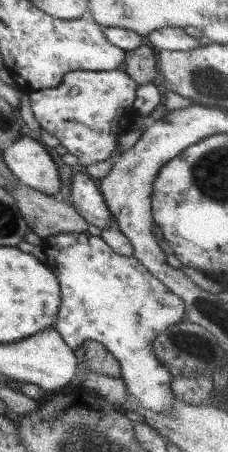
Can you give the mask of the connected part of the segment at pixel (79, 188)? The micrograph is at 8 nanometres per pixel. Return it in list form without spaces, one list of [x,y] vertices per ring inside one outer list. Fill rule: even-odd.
[[[73,171],[69,181],[71,187],[68,199],[71,200],[73,209],[87,224],[95,225],[99,229],[115,226],[101,198],[102,192],[99,192],[89,175]]]

